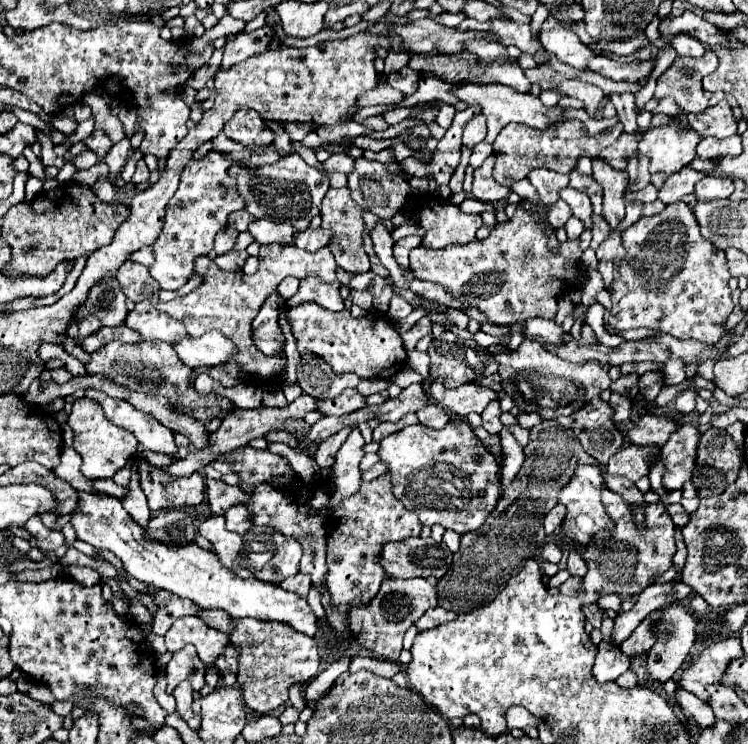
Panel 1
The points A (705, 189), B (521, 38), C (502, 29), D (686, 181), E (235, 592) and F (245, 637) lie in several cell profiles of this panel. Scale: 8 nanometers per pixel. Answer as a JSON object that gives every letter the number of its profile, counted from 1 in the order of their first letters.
{"A":1,"B":2,"C":2,"D":3,"E":4,"F":5}

